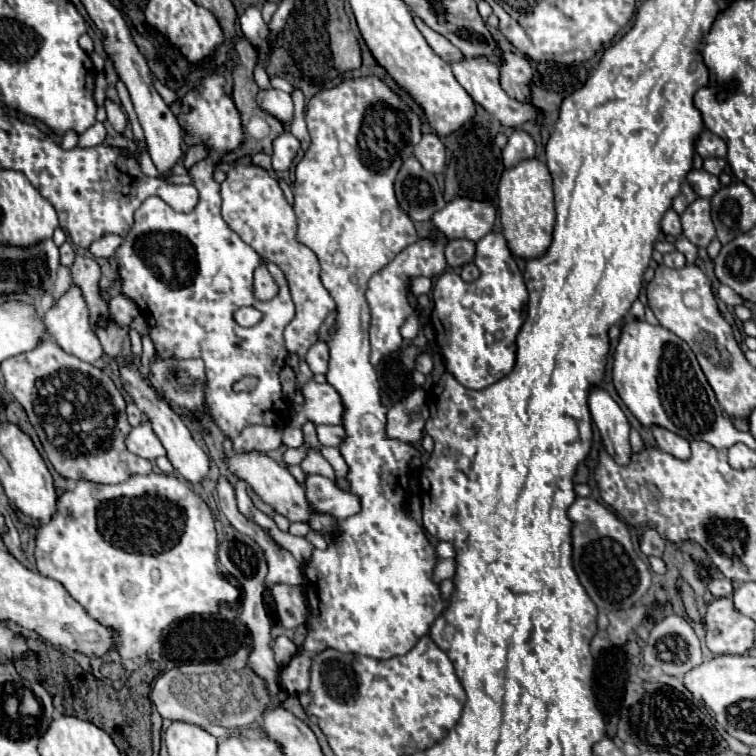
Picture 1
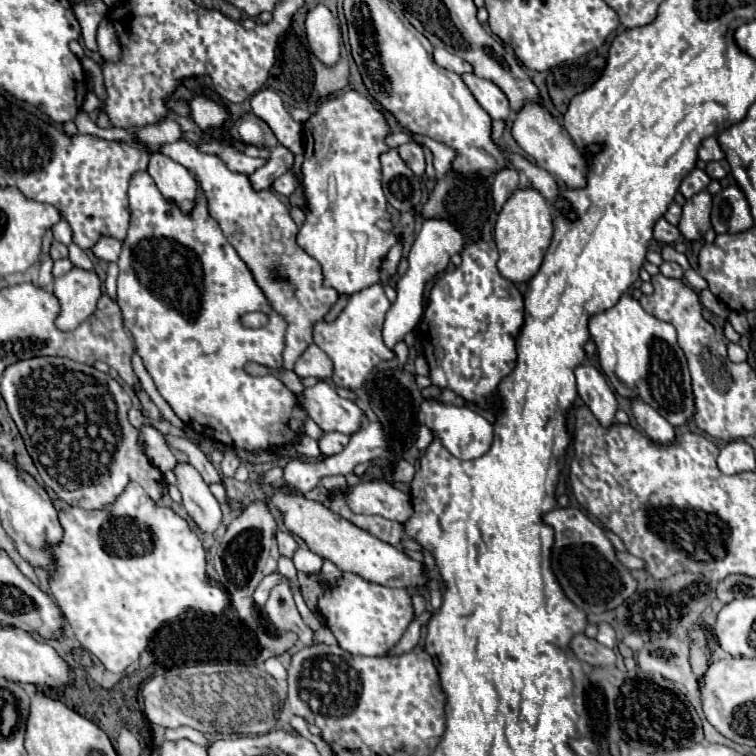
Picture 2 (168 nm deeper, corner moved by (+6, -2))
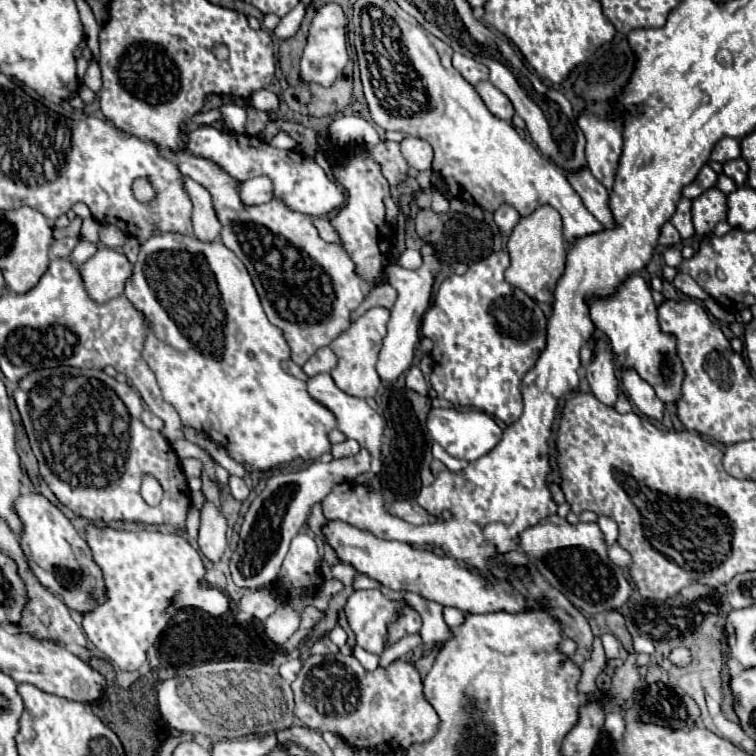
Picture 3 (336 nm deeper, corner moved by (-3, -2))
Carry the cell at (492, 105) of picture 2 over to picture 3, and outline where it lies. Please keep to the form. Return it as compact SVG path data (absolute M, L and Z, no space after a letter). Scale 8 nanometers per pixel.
M479 81L479 83L475 85L475 89L477 89L477 93L481 95L481 99L485 101L487 109L489 109L495 117L499 117L499 119L503 119L503 121L511 121L515 109L513 109L513 105L511 105L511 101L509 101L509 97L507 97L505 93L501 93L491 81Z

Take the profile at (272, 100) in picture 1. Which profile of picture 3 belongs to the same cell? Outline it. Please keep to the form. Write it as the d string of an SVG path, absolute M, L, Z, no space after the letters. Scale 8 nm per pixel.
M261 89L261 91L257 91L257 93L253 93L249 97L249 105L259 109L259 111L271 113L271 111L279 109L279 97L273 91L269 91L269 89Z

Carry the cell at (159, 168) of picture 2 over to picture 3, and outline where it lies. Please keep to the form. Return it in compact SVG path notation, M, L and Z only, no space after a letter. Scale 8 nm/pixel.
M183 175L185 191L193 203L193 229L195 237L201 241L213 241L219 237L219 221L215 217L213 205L211 205L211 195L205 187L195 183L191 177Z

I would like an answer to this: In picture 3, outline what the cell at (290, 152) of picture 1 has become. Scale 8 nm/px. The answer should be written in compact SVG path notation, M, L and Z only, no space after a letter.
M267 175L247 179L241 187L241 201L245 205L261 205L273 199L273 181Z

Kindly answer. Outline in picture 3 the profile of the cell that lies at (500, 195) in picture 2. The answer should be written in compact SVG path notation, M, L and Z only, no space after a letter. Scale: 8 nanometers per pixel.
M501 203L499 205L499 209L495 211L495 223L501 227L501 231L503 233L511 233L511 229L515 227L515 223L517 223L517 219L519 219L521 215L517 213L517 209L513 207L513 205L509 205L509 203Z

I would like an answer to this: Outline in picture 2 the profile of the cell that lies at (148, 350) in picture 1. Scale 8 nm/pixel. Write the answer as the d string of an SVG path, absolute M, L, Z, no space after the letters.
M146 425L146 427L140 429L140 437L142 437L142 441L146 443L146 455L152 459L152 463L154 463L162 473L172 471L172 469L176 467L178 459L176 459L176 455L172 453L172 449L166 445L164 435L162 435L158 429Z

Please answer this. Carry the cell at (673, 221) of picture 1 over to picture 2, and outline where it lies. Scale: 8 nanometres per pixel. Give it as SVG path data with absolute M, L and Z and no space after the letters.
M662 217L662 219L658 219L658 223L654 225L654 239L656 239L658 243L672 245L672 243L676 243L676 241L680 239L680 231L678 231L678 227L670 225L670 223Z

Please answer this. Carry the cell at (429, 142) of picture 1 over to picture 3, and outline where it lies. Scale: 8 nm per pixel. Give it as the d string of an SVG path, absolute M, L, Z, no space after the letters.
M407 137L401 141L401 153L407 159L409 167L425 171L431 169L433 163L433 149L427 141L423 139L415 139L415 137Z

